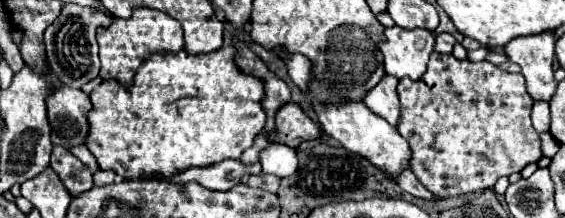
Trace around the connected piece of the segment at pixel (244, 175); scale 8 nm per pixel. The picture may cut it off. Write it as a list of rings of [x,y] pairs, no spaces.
[[[228,159],[224,163],[216,163],[216,167],[184,171],[184,175],[176,175],[176,181],[196,181],[212,191],[230,191],[232,187],[244,183],[250,175],[262,175],[262,165],[244,165],[242,161]]]

